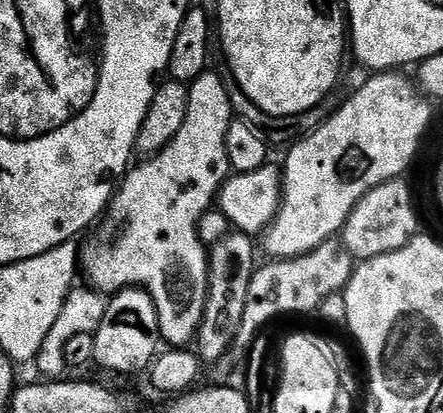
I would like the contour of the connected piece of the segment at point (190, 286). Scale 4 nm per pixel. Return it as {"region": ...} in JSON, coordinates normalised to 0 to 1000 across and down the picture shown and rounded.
{"region":[[[463,174],[429,201],[424,220],[429,262],[420,262],[420,293],[402,329],[366,368],[327,380],[316,395],[309,390],[282,419],[248,492],[246,569],[212,579],[185,605],[185,673],[210,702],[235,717],[260,717],[291,697],[334,705],[357,755],[361,816],[388,843],[415,843],[445,826],[470,724],[472,598],[451,579],[451,535],[467,508],[481,506],[524,412],[519,378],[510,378],[510,320],[528,269],[510,203],[494,177]]]}

